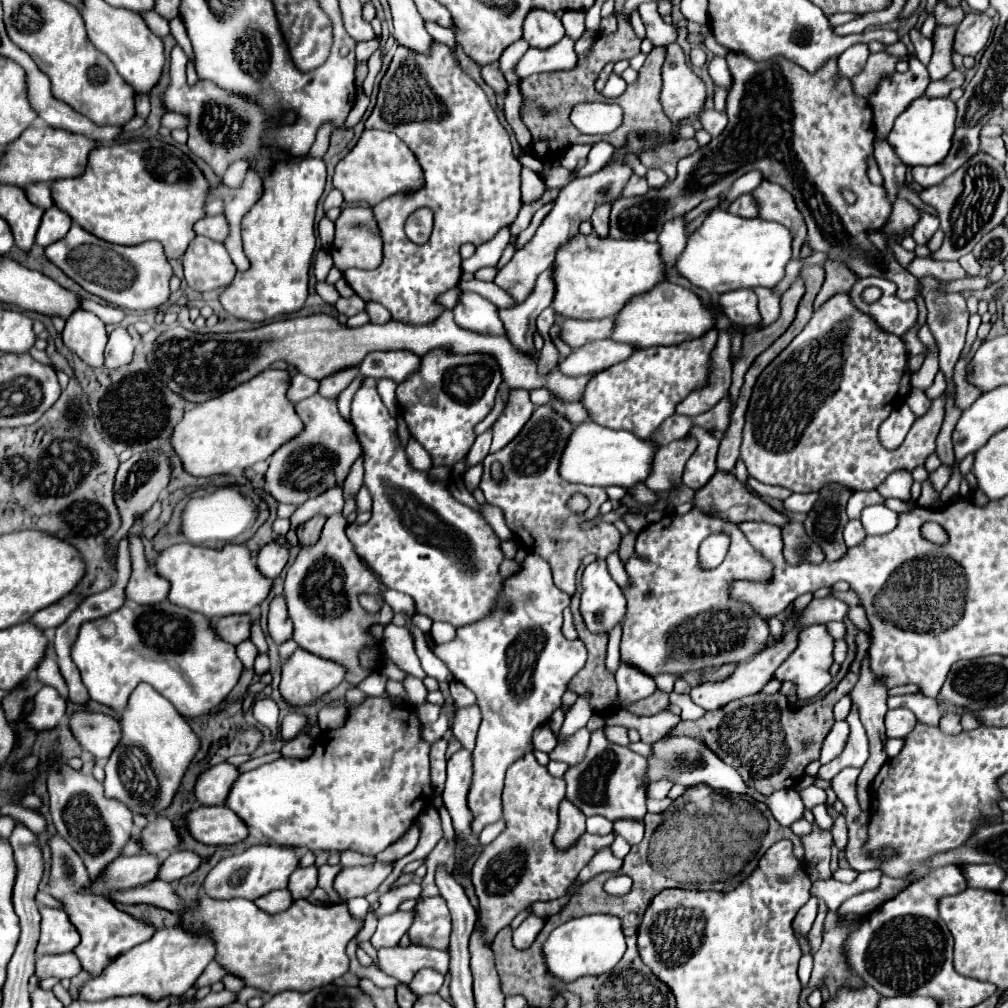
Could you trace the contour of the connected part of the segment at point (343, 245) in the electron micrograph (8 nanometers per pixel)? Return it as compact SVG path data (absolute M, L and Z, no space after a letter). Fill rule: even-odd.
M350 206L342 210L342 214L336 220L336 238L332 244L332 258L334 258L334 266L344 264L344 266L336 266L340 272L346 272L348 268L368 270L372 266L368 262L374 262L374 268L380 266L380 260L384 258L384 244L380 240L380 228L376 228L376 218L370 208Z

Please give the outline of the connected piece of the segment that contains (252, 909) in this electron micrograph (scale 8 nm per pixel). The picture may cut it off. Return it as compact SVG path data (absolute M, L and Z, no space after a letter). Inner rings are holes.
M204 896L198 902L194 902L190 908L182 910L180 918L184 920L186 926L192 926L192 928L206 926L208 932L212 932L212 938L216 942L216 960L230 974L244 978L246 986L260 988L270 996L274 996L282 990L308 992L312 988L326 986L334 978L340 978L342 974L346 974L348 972L346 946L364 926L364 920L354 918L346 904L316 906L308 900L294 900L288 910L268 914L268 912L260 910L252 900L244 900L244 898L212 900L208 896Z

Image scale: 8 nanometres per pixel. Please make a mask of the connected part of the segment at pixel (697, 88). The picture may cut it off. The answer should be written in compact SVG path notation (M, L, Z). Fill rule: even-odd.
M678 44L668 46L668 56L662 68L662 80L664 86L660 102L664 106L664 114L674 124L698 116L704 110L706 84L686 64L686 54Z

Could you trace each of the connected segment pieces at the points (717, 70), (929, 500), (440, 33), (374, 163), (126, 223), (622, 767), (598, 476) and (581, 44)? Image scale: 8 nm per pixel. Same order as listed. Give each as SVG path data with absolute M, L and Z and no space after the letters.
M712 58L710 60L710 64L708 64L708 72L710 72L710 76L712 76L712 80L714 80L714 84L716 86L720 86L720 88L730 88L732 86L732 74L728 72L728 66L726 66L726 58Z
M928 480L922 482L921 485L921 495L920 498L917 500L917 503L919 506L928 508L932 506L935 499L939 498L940 493L936 492L932 488L932 484Z
M426 22L426 30L428 30L428 34L430 34L436 42L442 42L442 44L446 44L446 46L450 46L450 48L456 46L454 34L452 34L450 28L442 28L442 26L438 26L438 24Z
M364 130L356 146L336 164L334 172L334 186L344 194L344 200L366 202L370 208L394 194L412 194L422 184L424 176L416 156L398 136L384 130Z
M132 140L98 146L88 154L88 164L82 176L54 180L50 188L54 204L86 232L92 232L100 240L124 246L158 240L164 246L166 258L180 258L186 252L190 240L196 236L192 226L204 216L204 202L208 196L208 182L196 164L186 154L180 158L180 150L176 146L160 140Z
M592 734L586 756L582 762L568 766L564 774L566 782L566 800L572 800L586 816L600 814L608 820L634 818L642 820L646 814L646 758L632 752L630 748L616 746L606 740L602 734Z
M582 422L574 426L572 436L568 438L568 444L560 458L558 472L568 482L602 486L602 488L606 486L632 488L636 482L642 482L648 478L652 470L654 454L656 454L656 448L652 444L646 444L644 440L638 440L632 432L610 430L594 422Z
M586 30L584 34L582 34L582 38L576 42L576 46L574 46L574 50L576 50L576 54L580 54L580 52L588 52L588 48L592 48L592 40L596 40L596 32L592 32L592 30Z

